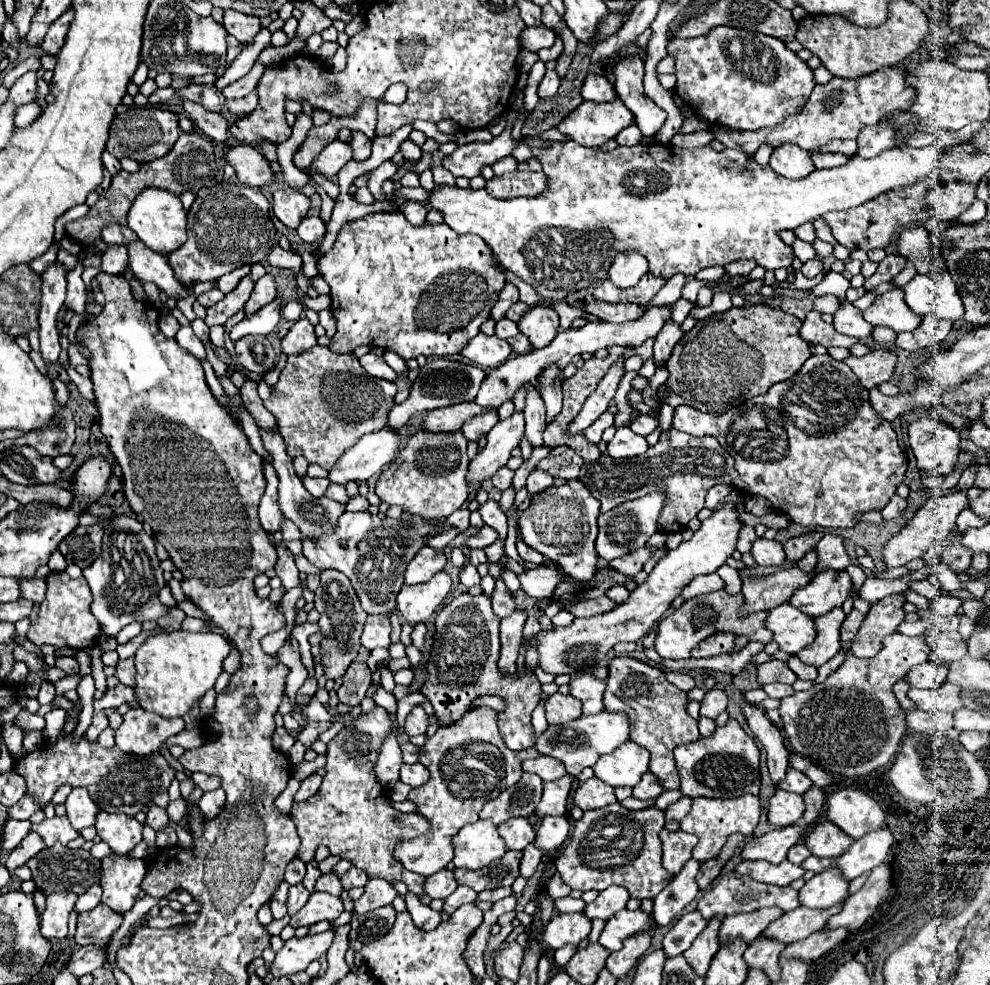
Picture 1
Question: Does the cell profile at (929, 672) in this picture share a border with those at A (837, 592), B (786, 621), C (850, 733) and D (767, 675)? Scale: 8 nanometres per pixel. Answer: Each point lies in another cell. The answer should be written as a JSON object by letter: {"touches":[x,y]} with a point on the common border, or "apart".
{"A":"apart","B":"apart","C":{"touches":[914,666]},"D":"apart"}

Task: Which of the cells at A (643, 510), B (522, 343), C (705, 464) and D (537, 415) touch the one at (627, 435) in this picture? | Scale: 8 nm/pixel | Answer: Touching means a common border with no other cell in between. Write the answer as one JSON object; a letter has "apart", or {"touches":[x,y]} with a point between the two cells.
{"A":"apart","B":"apart","C":{"touches":[630,456]},"D":"apart"}

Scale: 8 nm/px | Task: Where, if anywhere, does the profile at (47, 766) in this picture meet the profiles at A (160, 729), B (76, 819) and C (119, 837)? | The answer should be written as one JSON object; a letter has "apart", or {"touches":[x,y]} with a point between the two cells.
{"A":{"touches":[133,753]},"B":{"touches":[89,795]},"C":{"touches":[116,813]}}

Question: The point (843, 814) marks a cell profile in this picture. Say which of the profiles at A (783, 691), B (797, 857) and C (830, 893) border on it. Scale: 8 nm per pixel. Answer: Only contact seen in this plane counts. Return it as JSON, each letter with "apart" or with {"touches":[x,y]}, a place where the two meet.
{"A":"apart","B":"apart","C":"apart"}

